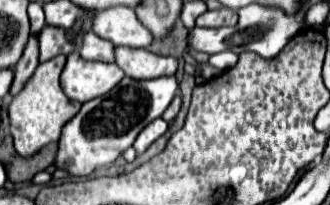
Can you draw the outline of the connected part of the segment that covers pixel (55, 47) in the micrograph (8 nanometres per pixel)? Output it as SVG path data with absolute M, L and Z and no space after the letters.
M46 25L40 35L38 35L38 45L40 45L40 63L50 61L52 57L60 55L60 53L70 53L68 49L72 49L72 45L68 45L68 39L64 37L62 29L52 29L50 25Z

